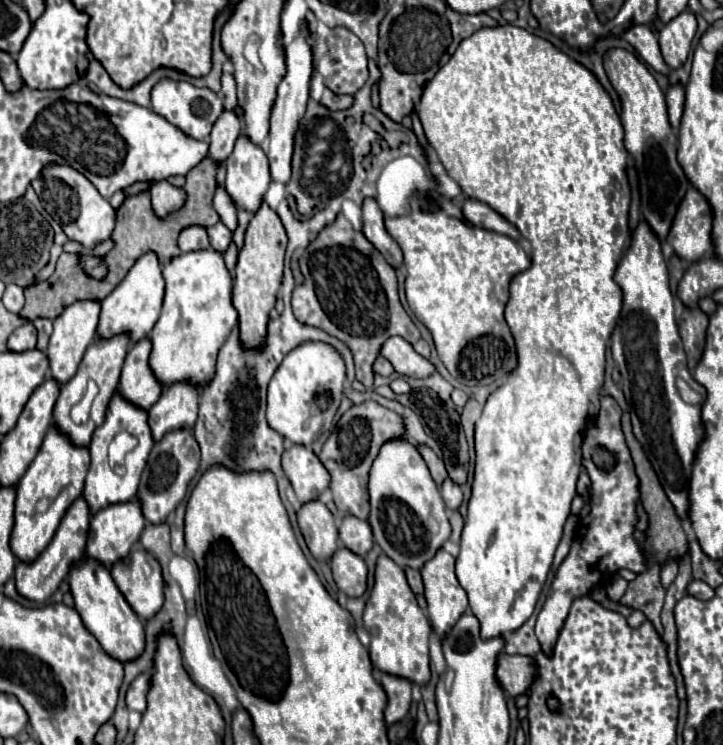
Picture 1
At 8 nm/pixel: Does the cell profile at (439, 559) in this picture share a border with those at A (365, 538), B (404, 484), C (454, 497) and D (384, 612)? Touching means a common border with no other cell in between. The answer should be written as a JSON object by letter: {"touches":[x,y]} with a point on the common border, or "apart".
{"A":"apart","B":{"touches":[431,557]},"C":"apart","D":{"touches":[429,620]}}

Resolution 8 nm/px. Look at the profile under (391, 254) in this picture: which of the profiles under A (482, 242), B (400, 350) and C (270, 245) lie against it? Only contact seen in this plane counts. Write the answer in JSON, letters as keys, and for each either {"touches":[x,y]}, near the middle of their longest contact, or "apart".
{"A":{"touches":[395,240]},"B":"apart","C":"apart"}

